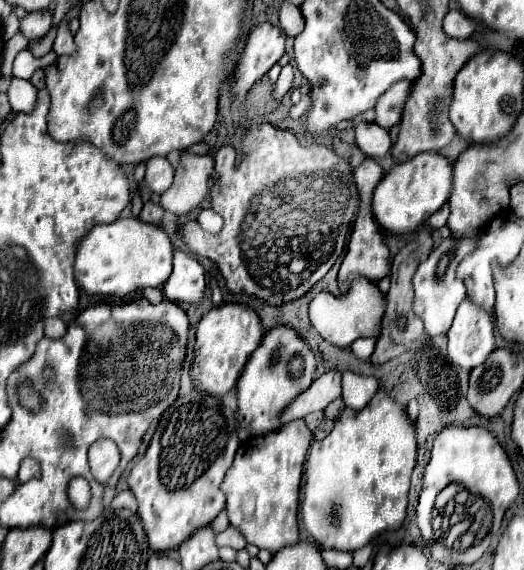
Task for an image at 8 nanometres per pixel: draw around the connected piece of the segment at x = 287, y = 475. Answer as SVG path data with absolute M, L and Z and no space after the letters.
M303 419L291 421L291 425L287 425L287 429L279 429L279 433L251 437L251 441L243 441L239 445L235 459L221 483L221 491L227 497L225 511L229 523L239 529L247 543L271 553L297 543L299 485L309 445L311 431Z

